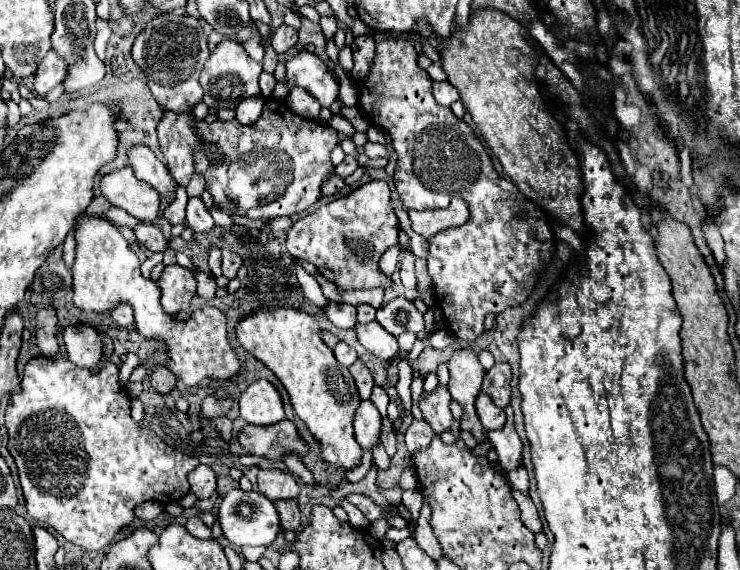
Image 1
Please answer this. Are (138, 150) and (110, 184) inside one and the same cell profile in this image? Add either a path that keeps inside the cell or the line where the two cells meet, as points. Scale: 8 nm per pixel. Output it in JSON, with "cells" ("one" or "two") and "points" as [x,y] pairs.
{"cells":"two","points":[[129,166],[135,172],[137,179],[145,181],[145,183],[154,187],[161,196]]}

